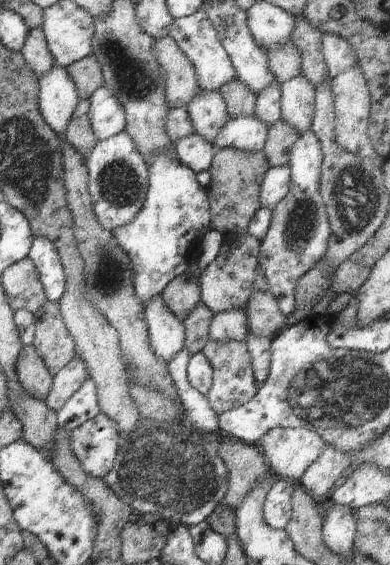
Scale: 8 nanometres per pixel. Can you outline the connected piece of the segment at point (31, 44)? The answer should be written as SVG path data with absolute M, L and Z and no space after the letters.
M42 28L30 29L26 42L19 52L37 79L40 79L43 74L47 74L55 65Z

